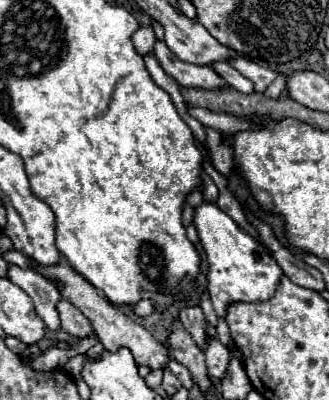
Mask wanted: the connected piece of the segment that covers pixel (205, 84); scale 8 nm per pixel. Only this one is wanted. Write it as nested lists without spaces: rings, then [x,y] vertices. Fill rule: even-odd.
[[[157,42],[153,54],[163,70],[185,88],[229,88],[229,84],[211,66],[193,66],[179,60],[165,42]]]

